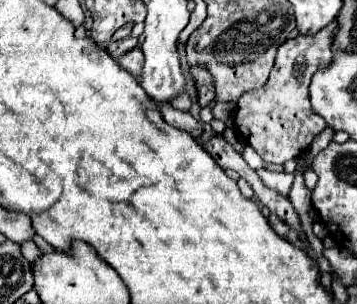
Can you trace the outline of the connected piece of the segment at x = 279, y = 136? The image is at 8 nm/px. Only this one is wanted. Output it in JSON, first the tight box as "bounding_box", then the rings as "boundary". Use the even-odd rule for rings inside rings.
{"bounding_box":[233,19,339,165],"boundary":[[[335,19],[331,21],[331,25],[327,25],[311,37],[299,35],[295,39],[287,39],[277,51],[269,81],[263,87],[251,89],[239,97],[233,119],[235,127],[241,133],[241,137],[261,155],[263,161],[281,165],[289,159],[295,159],[299,153],[307,151],[313,139],[327,127],[323,117],[319,117],[311,109],[309,83],[317,69],[329,65],[333,57],[331,45],[337,29],[339,23]]]}

